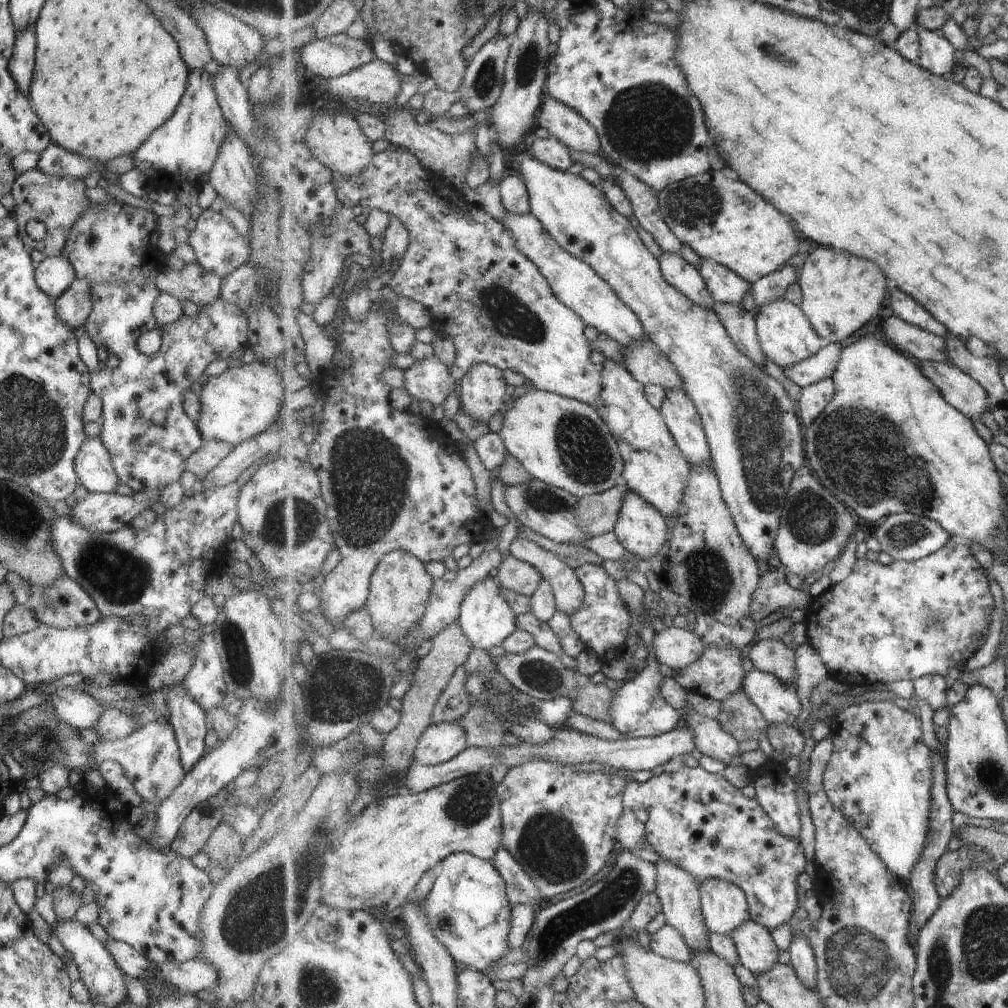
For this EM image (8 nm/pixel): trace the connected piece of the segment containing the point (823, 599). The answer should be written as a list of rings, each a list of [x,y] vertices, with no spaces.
[[[953,538],[947,542],[944,548],[921,560],[911,562],[894,560],[885,566],[881,562],[873,562],[873,560],[863,557],[856,562],[852,572],[844,581],[834,586],[831,585],[826,591],[812,598],[806,609],[807,618],[805,622],[810,646],[813,646],[819,652],[819,656],[825,662],[831,677],[847,685],[849,688],[864,684],[882,687],[882,685],[896,681],[913,681],[928,674],[938,674],[944,678],[950,668],[957,669],[962,663],[967,662],[969,658],[974,656],[985,642],[987,634],[989,634],[991,613],[993,608],[995,608],[995,600],[993,600],[993,594],[991,594],[991,584],[989,584],[989,581],[987,570],[975,560],[975,556],[969,551],[969,546],[957,544]]]

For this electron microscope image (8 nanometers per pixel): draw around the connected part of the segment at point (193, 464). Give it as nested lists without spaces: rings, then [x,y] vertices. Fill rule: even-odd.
[[[205,440],[197,450],[187,456],[185,470],[195,475],[197,479],[203,479],[206,473],[212,470],[233,448],[233,445],[224,441]]]

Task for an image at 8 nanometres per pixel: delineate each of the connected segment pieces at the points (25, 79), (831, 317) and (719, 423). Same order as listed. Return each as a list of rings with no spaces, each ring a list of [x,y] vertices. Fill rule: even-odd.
[[[34,26],[23,28],[23,32],[16,34],[11,58],[9,58],[7,69],[17,86],[17,90],[28,96],[29,82],[34,68],[34,49],[36,46],[33,34]]]
[[[822,246],[806,258],[797,283],[804,296],[800,305],[803,313],[823,339],[837,345],[879,314],[890,289],[887,287],[887,276],[879,270],[879,266],[875,266],[875,262]]]
[[[531,142],[525,151],[515,154],[510,164],[511,169],[517,171],[525,180],[532,214],[544,224],[564,250],[587,262],[615,288],[623,302],[627,302],[643,322],[647,337],[677,366],[677,372],[685,382],[685,391],[703,420],[713,454],[713,470],[719,478],[723,498],[730,508],[739,535],[753,558],[767,562],[776,552],[775,544],[782,516],[787,508],[787,499],[792,493],[795,472],[797,468],[808,463],[806,450],[803,450],[797,403],[791,400],[789,392],[781,382],[769,376],[761,366],[757,366],[749,356],[745,356],[736,348],[735,342],[712,309],[698,306],[667,282],[658,258],[641,242],[637,229],[628,218],[609,203],[607,194],[604,194],[602,189],[595,188],[580,175],[569,174],[543,164],[533,156],[530,145]]]

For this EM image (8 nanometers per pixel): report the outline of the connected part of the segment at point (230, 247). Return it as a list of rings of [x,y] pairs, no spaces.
[[[206,209],[199,214],[195,228],[188,232],[187,243],[194,251],[195,261],[203,270],[213,272],[213,274],[217,274],[217,276],[222,278],[241,266],[241,264],[246,263],[251,248],[249,248],[248,242],[245,242],[246,240],[235,229],[236,226],[219,212]]]

